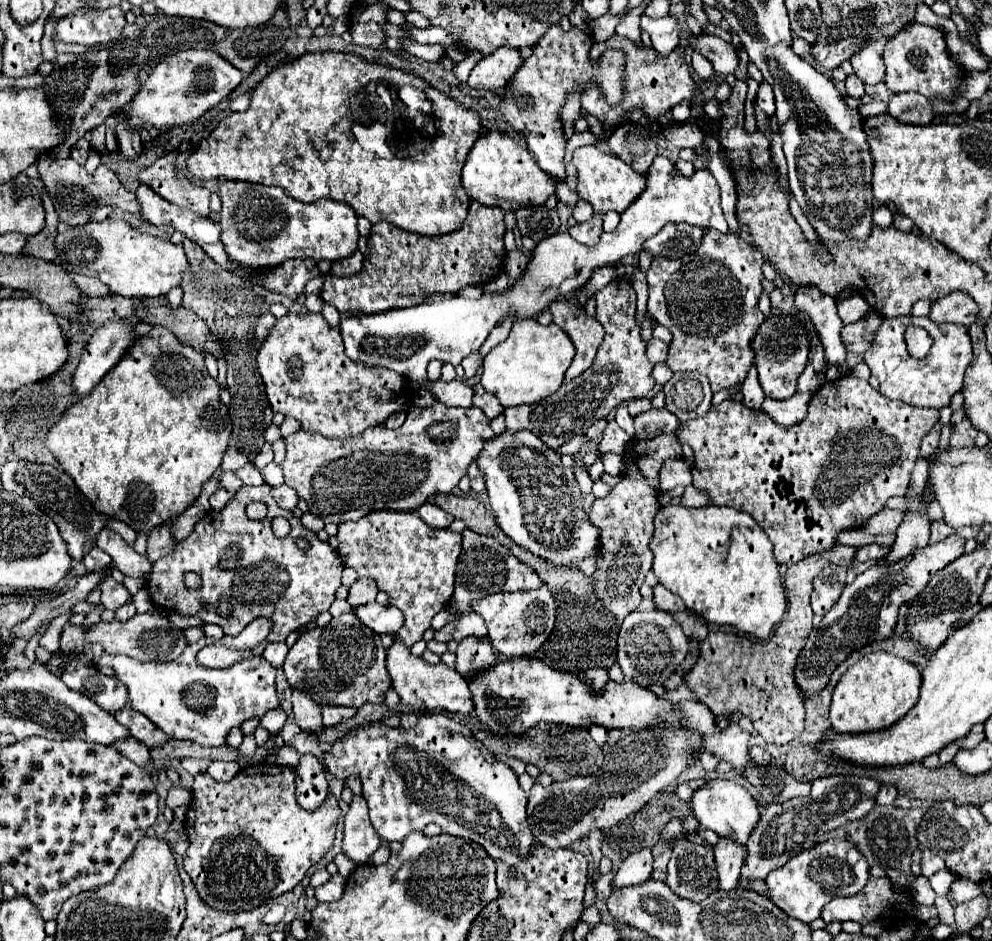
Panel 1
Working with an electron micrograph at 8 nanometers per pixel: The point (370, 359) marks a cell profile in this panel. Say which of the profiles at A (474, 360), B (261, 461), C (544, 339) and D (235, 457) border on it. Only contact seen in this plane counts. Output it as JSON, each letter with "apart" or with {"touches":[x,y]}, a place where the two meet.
{"A":{"touches":[469,354]},"B":"apart","C":{"touches":[526,317]},"D":"apart"}

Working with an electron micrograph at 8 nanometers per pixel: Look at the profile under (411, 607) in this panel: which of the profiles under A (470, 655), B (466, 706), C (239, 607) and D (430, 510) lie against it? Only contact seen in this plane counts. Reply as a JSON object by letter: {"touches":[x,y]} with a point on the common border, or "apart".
{"A":"apart","B":{"touches":[403,643]},"C":{"touches":[339,558]},"D":{"touches":[427,523]}}

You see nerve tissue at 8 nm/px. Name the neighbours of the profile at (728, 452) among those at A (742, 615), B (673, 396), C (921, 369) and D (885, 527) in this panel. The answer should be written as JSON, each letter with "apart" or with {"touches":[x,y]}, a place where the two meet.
{"A":{"touches":[756,523]},"B":{"touches":[697,417]},"C":{"touches":[906,401]},"D":{"touches":[872,516]}}

